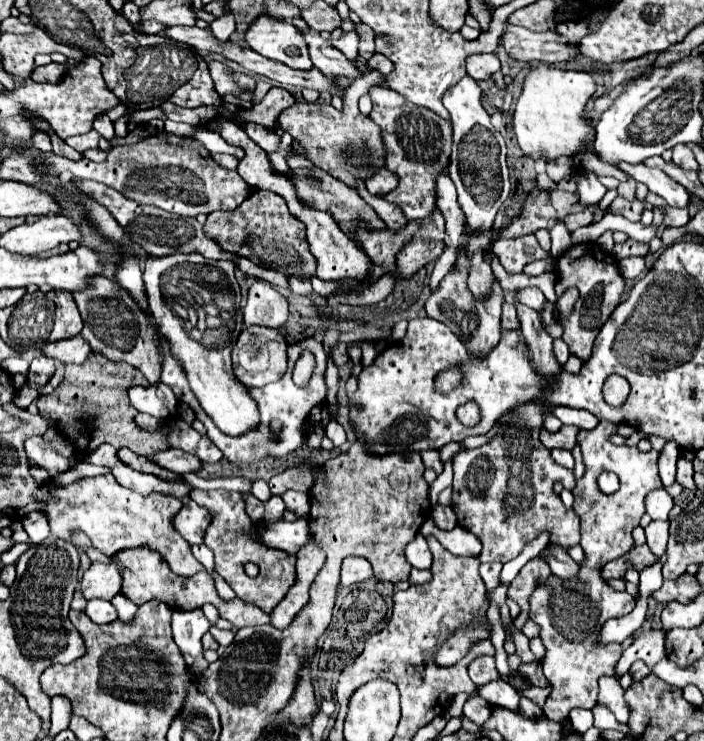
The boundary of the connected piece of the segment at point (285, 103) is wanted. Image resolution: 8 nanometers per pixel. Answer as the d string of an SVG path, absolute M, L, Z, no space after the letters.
M271 87L271 91L263 97L261 103L253 105L251 109L239 105L239 113L233 115L227 121L233 121L233 123L243 123L243 121L245 123L259 123L267 129L273 129L275 135L281 137L281 129L277 127L277 117L283 109L287 109L293 103L295 103L295 97L291 93L287 93L281 87Z

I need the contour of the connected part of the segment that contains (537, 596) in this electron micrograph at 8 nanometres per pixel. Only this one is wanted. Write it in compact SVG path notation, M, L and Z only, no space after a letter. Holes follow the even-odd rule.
M599 421L591 431L581 431L577 441L581 445L585 475L578 479L573 489L575 503L573 511L581 519L581 547L585 559L579 565L579 577L571 581L549 579L537 585L535 593L529 597L529 619L541 627L541 641L545 645L543 671L553 691L547 697L543 713L551 721L565 721L569 711L575 707L593 709L597 705L597 679L601 675L615 677L615 665L623 653L619 643L599 645L599 631L603 623L611 617L623 617L633 611L635 603L629 593L619 593L609 587L601 577L605 563L619 559L633 549L631 531L639 525L645 513L645 495L653 489L663 487L657 471L657 451L639 451L637 447L617 447L607 437L615 433L615 425L609 421ZM601 471L613 471L619 475L621 489L613 495L605 495L597 487L597 477Z

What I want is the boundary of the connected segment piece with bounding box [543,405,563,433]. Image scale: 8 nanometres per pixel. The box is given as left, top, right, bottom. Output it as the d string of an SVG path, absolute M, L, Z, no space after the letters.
M543 405L545 407L545 413L547 413L547 417L545 417L545 423L543 423L543 427L549 431L549 433L555 433L555 431L559 431L561 429L561 421L551 413L551 405Z

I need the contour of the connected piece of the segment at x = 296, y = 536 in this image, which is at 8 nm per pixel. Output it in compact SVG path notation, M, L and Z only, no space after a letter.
M299 519L293 523L277 521L277 523L265 525L258 524L255 527L255 533L259 541L263 541L265 545L271 545L273 549L283 549L291 555L295 555L299 547L305 545L309 539L309 529L305 519Z

